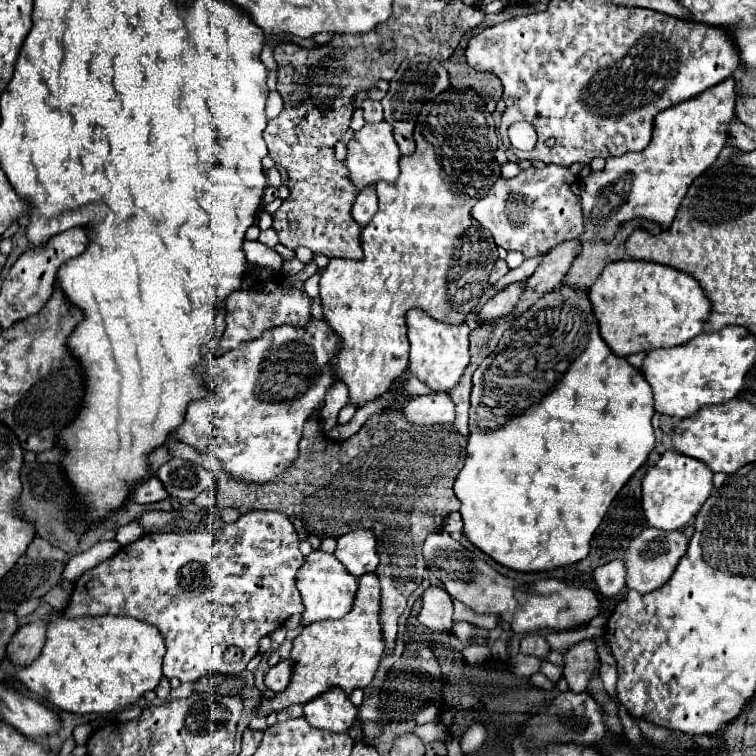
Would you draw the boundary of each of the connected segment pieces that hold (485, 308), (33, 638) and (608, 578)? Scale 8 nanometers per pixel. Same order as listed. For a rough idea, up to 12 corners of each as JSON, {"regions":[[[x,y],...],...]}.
{"regions":[[[526,280],[502,288],[472,314],[482,326],[510,314]],[[46,620],[24,624],[8,644],[14,664],[32,664],[46,640]],[[624,560],[594,570],[594,588],[610,598],[626,586]]]}

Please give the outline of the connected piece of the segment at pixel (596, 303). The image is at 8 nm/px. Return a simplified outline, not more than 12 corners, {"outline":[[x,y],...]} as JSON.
{"outline":[[632,258],[588,296],[618,356],[702,334],[694,276]]}

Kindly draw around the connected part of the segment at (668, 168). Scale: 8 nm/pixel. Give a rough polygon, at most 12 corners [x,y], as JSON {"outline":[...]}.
{"outline":[[736,82],[660,112],[582,180],[580,242],[668,228],[726,146]]}

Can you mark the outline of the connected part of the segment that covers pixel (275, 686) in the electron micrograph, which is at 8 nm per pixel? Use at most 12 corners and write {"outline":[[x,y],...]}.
{"outline":[[282,660],[268,670],[264,682],[270,690],[288,688],[294,660]]}

